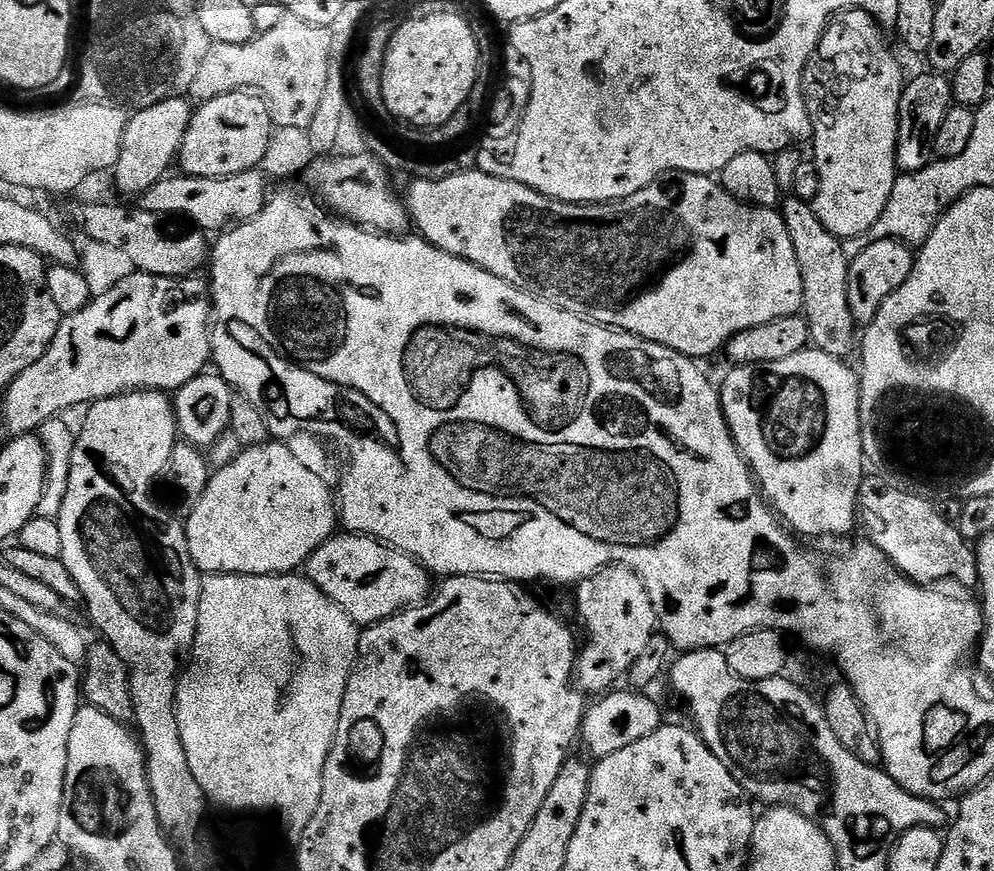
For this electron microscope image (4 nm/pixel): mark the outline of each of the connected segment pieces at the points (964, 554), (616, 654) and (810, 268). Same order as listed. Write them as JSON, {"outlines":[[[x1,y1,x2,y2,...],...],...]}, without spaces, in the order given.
{"outlines":[[[872,478,865,479,858,497,858,516,862,528,868,531,867,539,882,552,887,560,897,568,903,576,914,584,921,586,936,586,939,580,961,580,964,584,975,585,976,554,973,545,964,540,959,527,944,517,943,511,935,508,931,499,914,493,903,492,900,489,889,488,887,483,875,484]],[[609,566,579,581,576,592,576,608,580,611,580,624,588,635,589,644,579,645,578,655,574,660,574,680,581,693,596,692,604,694,613,687,616,679,623,677,635,662,647,640,657,631,656,611,648,602,648,595,640,579,631,570,623,566]],[[791,194,785,195,779,213,786,222,786,230,790,234,790,243,794,245,794,254,798,258,798,270,802,274,802,290,804,291,802,315,808,321,808,335,811,343,820,352,825,352,831,356,848,358,848,355,852,352,852,347,855,344,857,347,856,331,858,331,858,328,852,317,848,315,848,307,850,306,850,298,848,297,850,257,844,249,844,241,834,234,830,234,830,230,826,230,826,226,822,226,822,222,818,222,818,214,813,210,809,201]]]}

